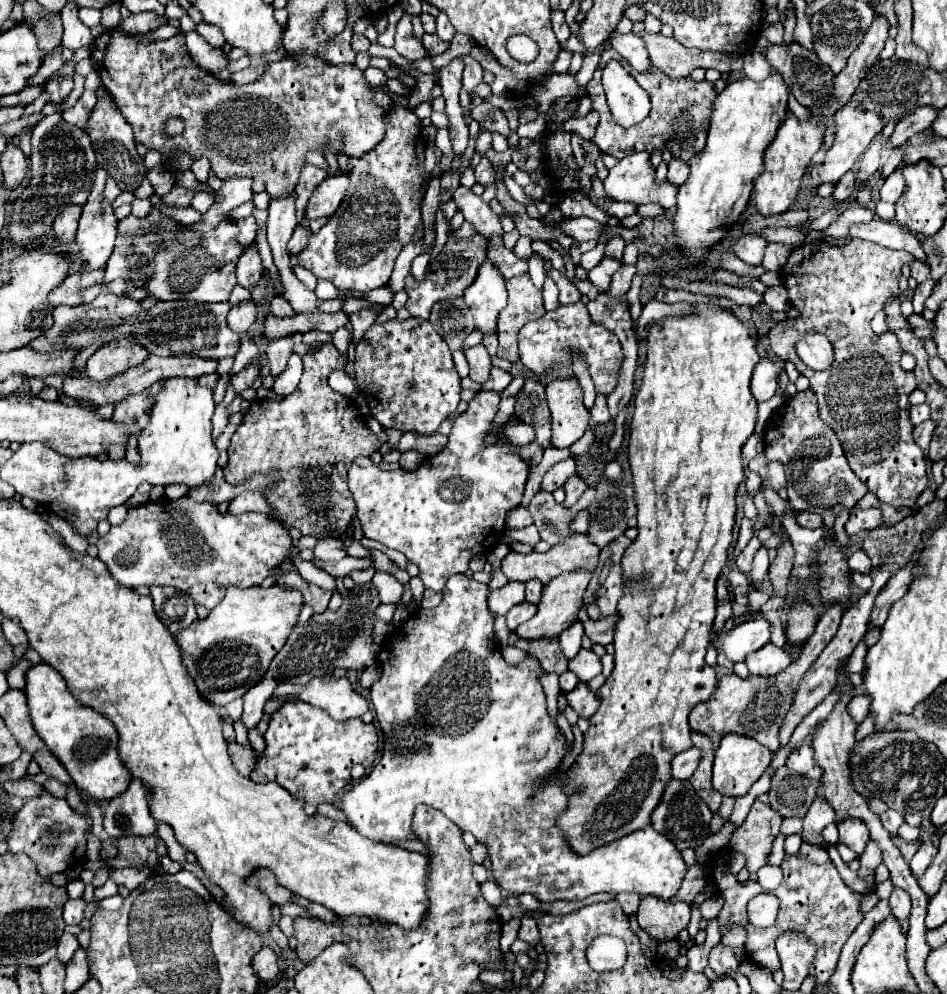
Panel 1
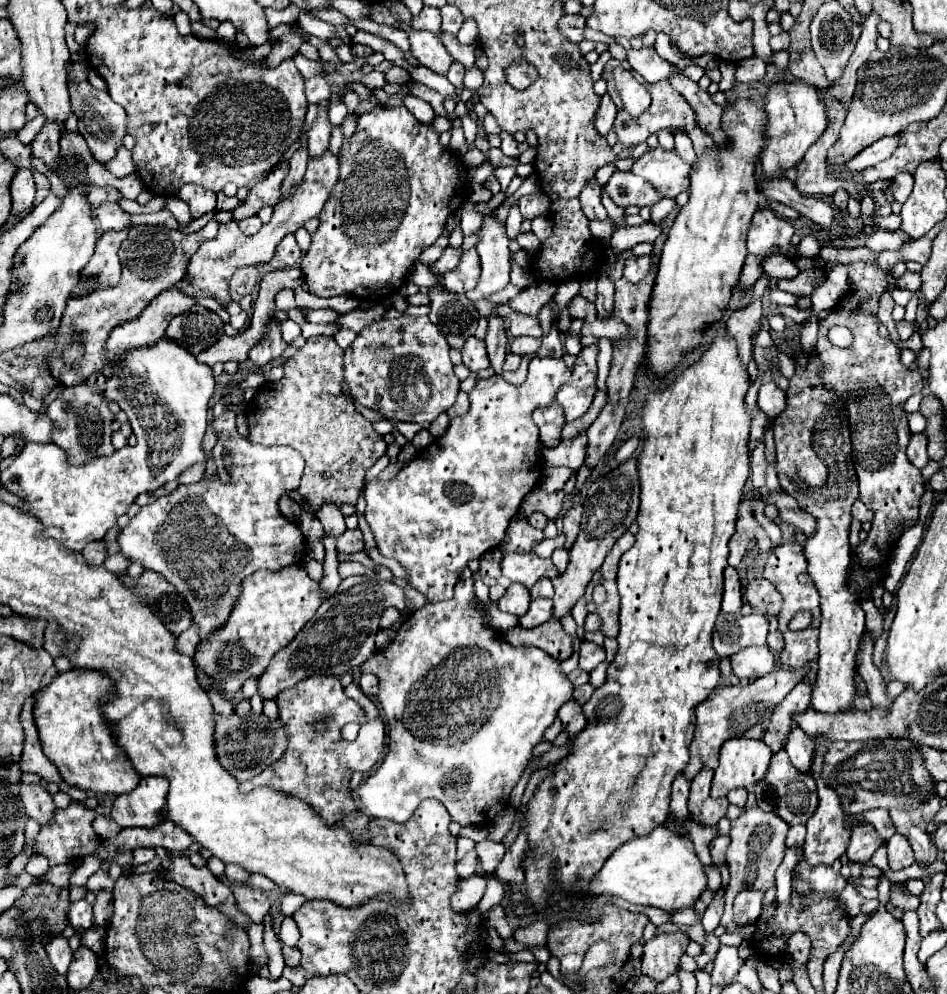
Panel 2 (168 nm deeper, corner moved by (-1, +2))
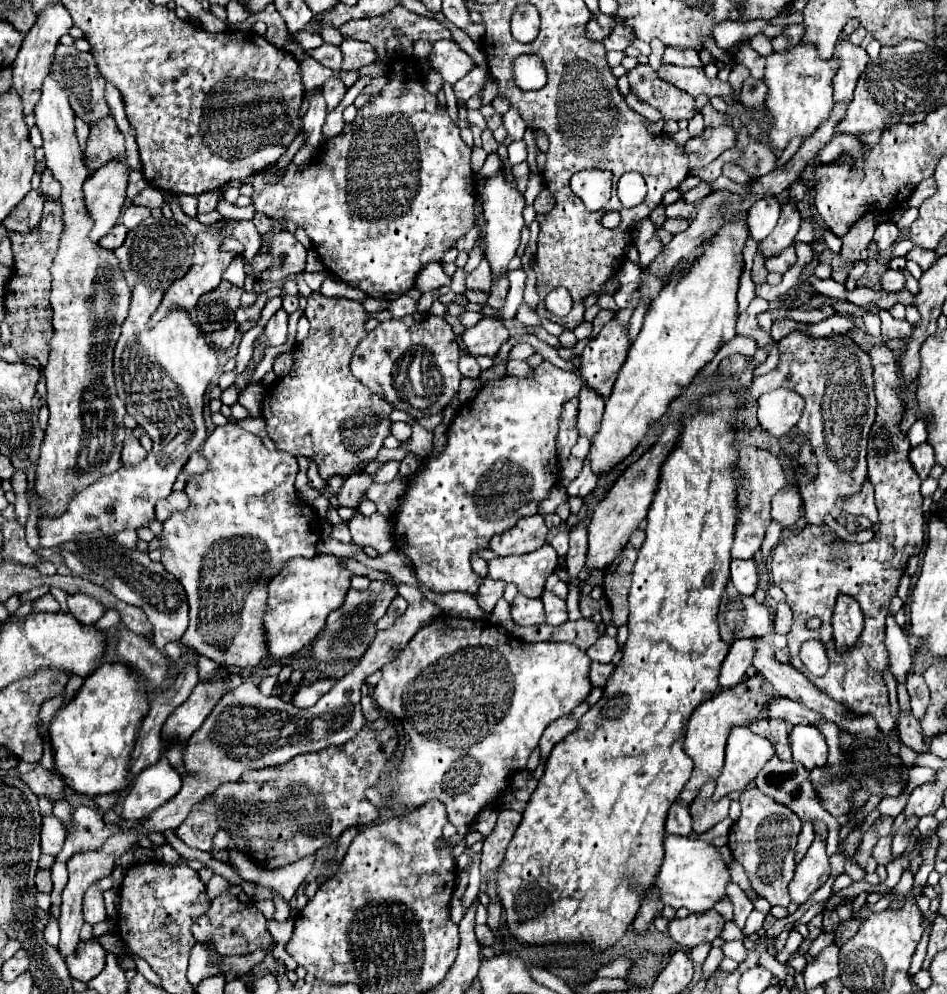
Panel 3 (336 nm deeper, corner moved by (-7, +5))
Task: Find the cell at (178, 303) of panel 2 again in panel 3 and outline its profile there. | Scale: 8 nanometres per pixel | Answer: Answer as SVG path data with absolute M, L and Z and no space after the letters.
M222 222L214 224L212 230L208 230L206 234L196 236L196 240L198 240L198 252L194 254L194 264L192 264L190 272L188 272L184 278L176 280L176 282L166 290L166 294L164 294L164 298L162 298L162 304L160 304L158 310L152 314L148 326L154 326L156 322L160 322L160 320L162 320L174 306L178 306L180 310L192 312L192 310L198 306L198 300L200 300L202 294L212 292L214 288L218 288L218 284L222 282L222 274L224 274L224 270L226 270L228 264L236 258L232 252L222 252L222 250L218 248L218 244L222 244L222 234L218 232L220 226L222 226Z

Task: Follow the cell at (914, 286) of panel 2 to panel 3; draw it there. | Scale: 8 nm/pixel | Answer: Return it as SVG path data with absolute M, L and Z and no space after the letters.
M886 270L882 276L882 288L888 292L898 292L906 286L904 270Z

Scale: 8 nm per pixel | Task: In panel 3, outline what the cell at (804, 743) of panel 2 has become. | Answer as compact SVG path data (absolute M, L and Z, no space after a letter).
M794 726L790 732L790 746L792 758L806 770L826 764L828 746L822 732L814 726Z

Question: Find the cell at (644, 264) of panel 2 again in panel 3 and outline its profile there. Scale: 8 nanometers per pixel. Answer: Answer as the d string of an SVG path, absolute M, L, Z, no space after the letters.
M650 218L640 220L632 234L632 240L638 248L638 264L640 268L646 268L662 252L662 242L656 238L656 228Z

